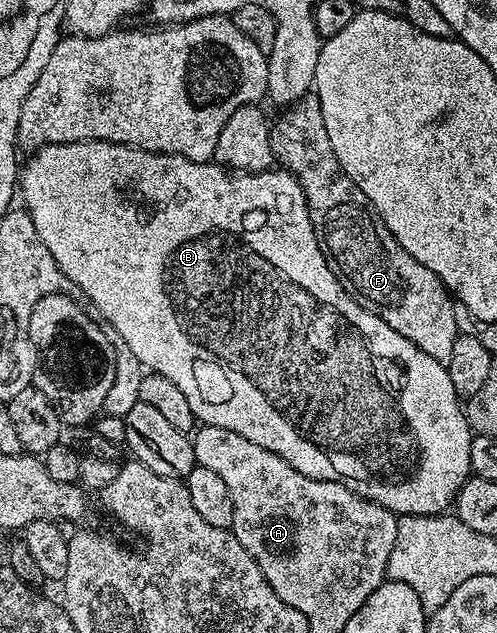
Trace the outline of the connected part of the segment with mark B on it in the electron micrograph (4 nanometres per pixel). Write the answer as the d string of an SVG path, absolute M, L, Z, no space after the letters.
M78 141L77 143L47 145L44 149L34 150L28 157L31 158L28 159L27 165L25 161L21 169L21 205L33 219L33 227L37 231L41 243L45 243L45 247L49 247L49 255L53 255L53 259L59 264L63 274L71 280L72 286L76 290L79 288L95 304L96 311L115 328L115 331L113 330L114 336L116 338L119 336L124 341L122 344L125 348L133 351L136 362L144 370L165 375L165 379L170 379L172 383L177 383L177 387L181 387L181 395L185 395L185 399L189 399L189 407L193 407L196 418L202 424L225 427L225 431L237 431L237 435L249 439L249 443L257 443L257 447L265 447L265 451L273 451L277 455L281 455L281 459L285 459L285 463L289 463L289 467L293 467L293 471L301 471L301 475L309 475L309 479L339 481L345 487L349 487L349 491L353 491L370 501L376 501L378 505L396 515L433 515L438 517L446 514L454 506L456 493L466 483L468 477L472 476L471 439L473 430L471 424L467 422L467 414L457 391L453 391L453 379L449 379L447 366L444 362L433 359L433 355L425 355L425 351L421 351L421 347L409 343L409 339L405 339L405 335L397 335L397 331L393 331L393 327L389 327L389 323L385 323L381 319L377 319L377 315L365 311L365 307L361 307L361 303L357 303L347 294L345 287L337 279L337 275L333 275L329 263L323 258L323 252L317 243L317 235L313 231L313 223L307 210L305 191L292 173L275 167L265 173L232 175L219 163L190 161L181 155L169 155L168 153L150 153L144 149L135 149L131 145L118 145L112 141Z

